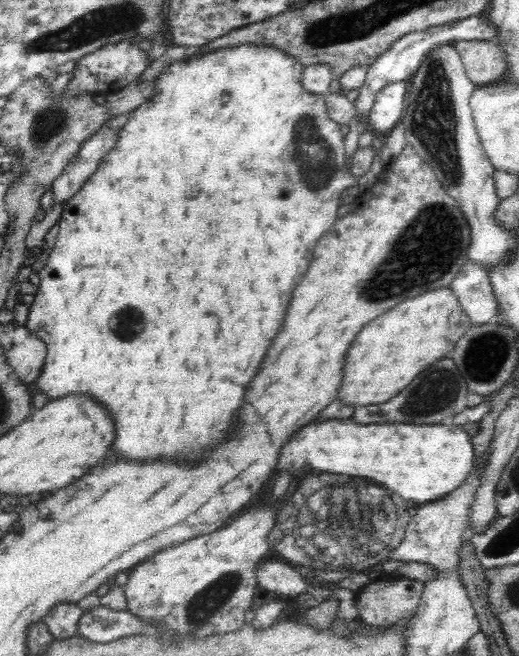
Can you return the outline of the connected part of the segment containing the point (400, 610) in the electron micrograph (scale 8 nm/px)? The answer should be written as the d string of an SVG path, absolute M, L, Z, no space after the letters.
M412 579L372 580L356 594L358 620L370 626L388 627L412 618L424 586L424 582Z

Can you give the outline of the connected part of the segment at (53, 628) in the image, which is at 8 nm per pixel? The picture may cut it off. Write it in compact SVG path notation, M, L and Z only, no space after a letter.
M58 602L48 610L43 621L55 638L68 638L76 635L76 624L82 612L76 602Z

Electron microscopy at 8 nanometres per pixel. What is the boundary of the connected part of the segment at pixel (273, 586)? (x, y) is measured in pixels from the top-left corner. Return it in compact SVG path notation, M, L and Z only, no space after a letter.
M263 561L256 568L256 584L277 594L296 597L311 584L306 572L282 561Z

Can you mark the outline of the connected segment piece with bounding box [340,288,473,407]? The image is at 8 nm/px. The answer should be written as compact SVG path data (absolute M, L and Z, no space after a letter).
M438 288L400 302L394 310L368 322L360 330L344 364L340 401L352 407L390 400L436 360L448 358L456 342L473 324L451 288Z

